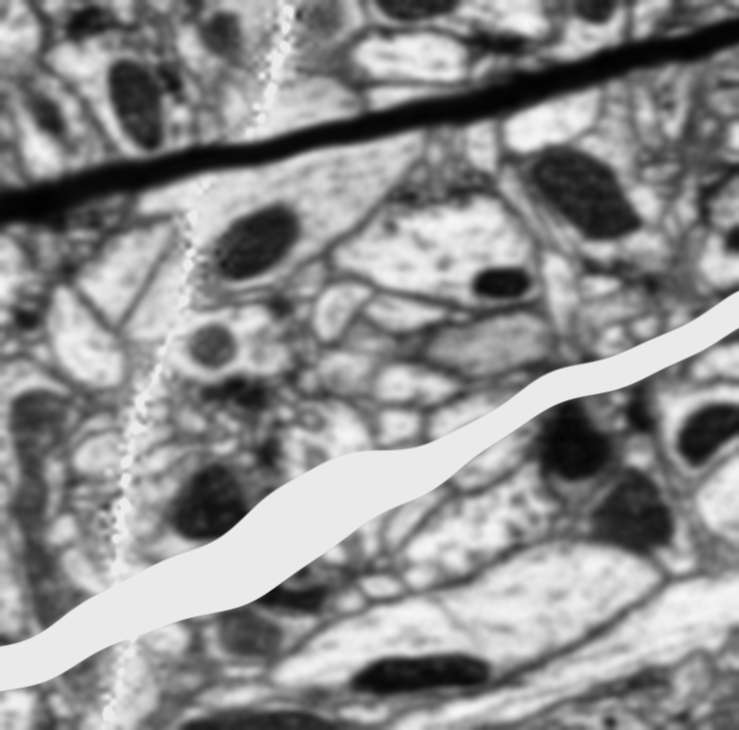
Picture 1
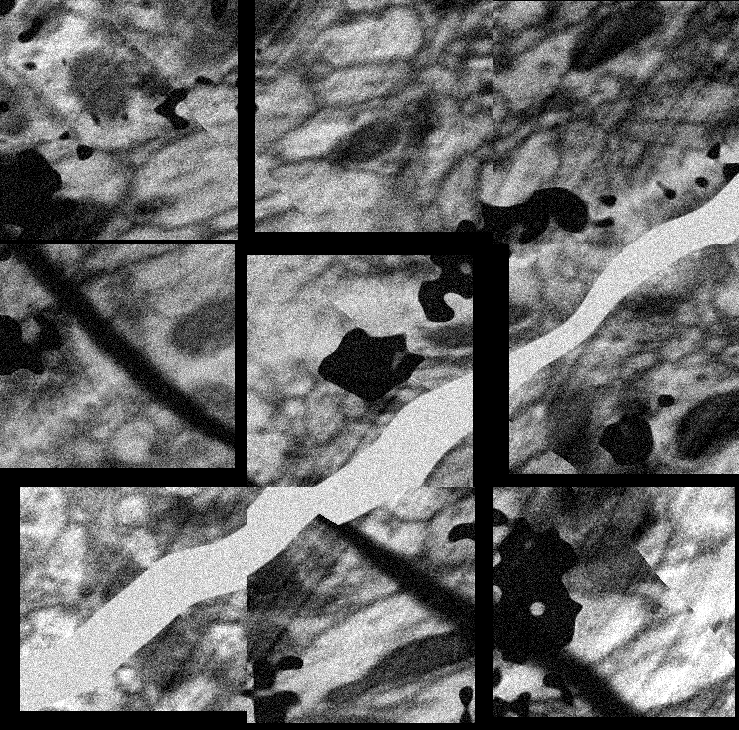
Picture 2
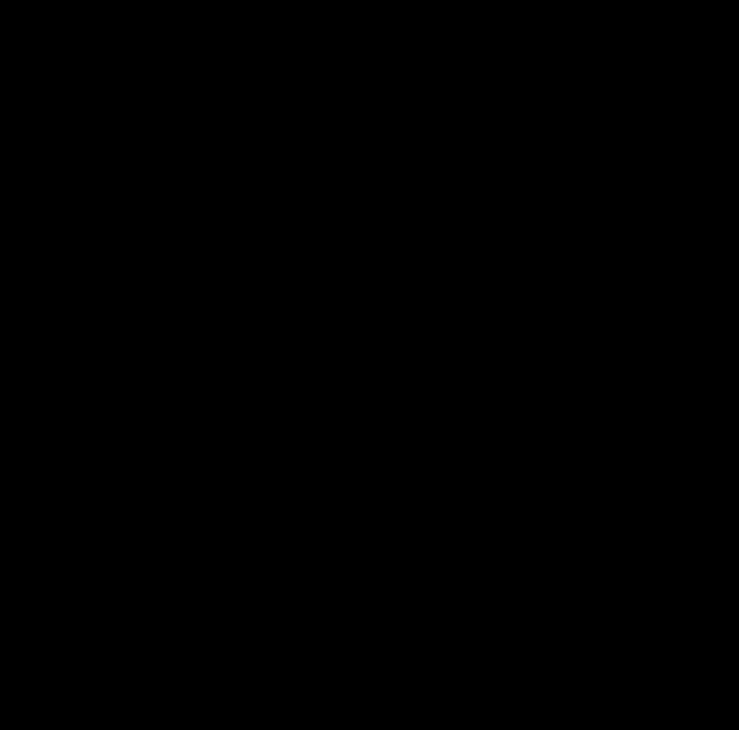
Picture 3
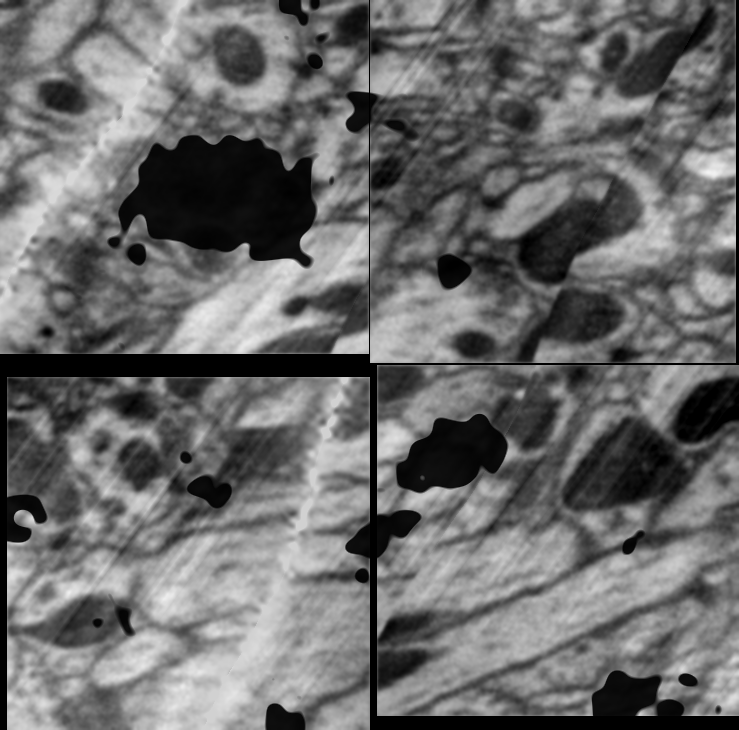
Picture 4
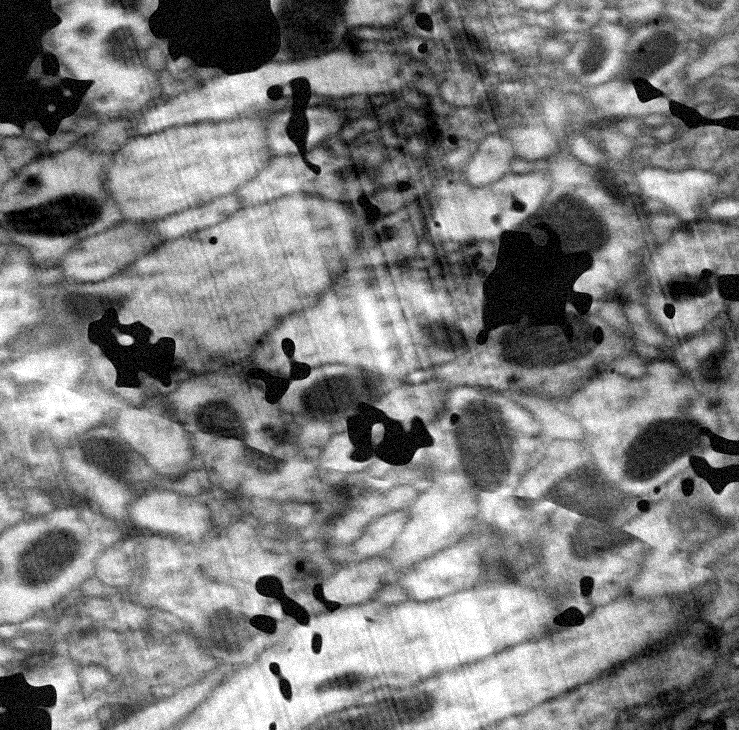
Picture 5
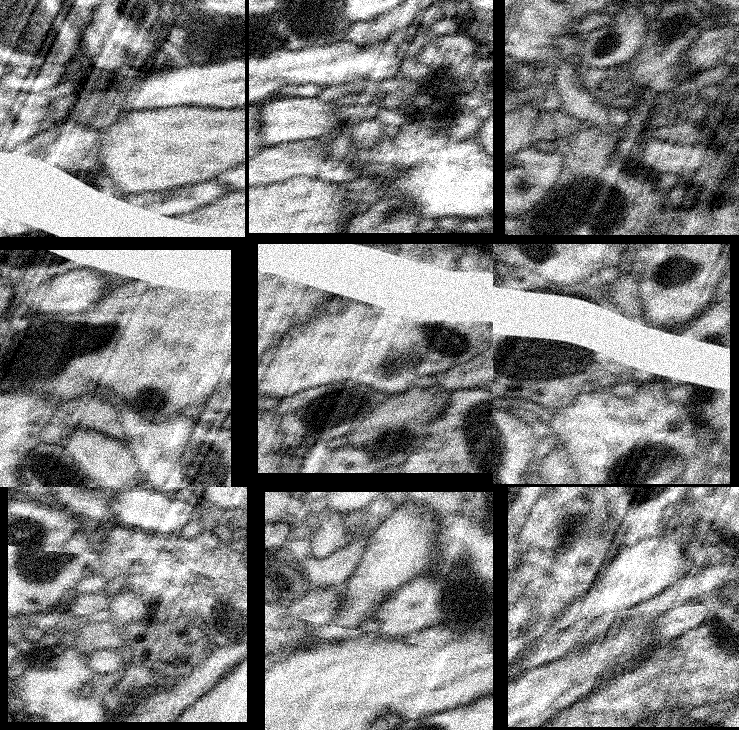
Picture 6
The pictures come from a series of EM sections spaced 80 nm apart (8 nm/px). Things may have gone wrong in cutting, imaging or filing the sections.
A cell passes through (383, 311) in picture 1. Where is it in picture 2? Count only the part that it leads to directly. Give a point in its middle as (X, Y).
(383, 404)

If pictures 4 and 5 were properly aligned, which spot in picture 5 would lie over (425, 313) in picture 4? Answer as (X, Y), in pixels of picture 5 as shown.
(407, 309)

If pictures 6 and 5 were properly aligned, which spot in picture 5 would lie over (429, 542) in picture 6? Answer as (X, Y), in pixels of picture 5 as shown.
(456, 524)

